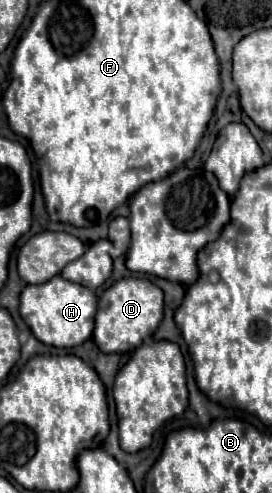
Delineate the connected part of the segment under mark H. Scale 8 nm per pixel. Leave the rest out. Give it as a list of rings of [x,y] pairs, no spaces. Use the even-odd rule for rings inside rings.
[[[60,274],[44,284],[28,284],[20,294],[20,314],[34,336],[56,348],[80,346],[92,336],[96,312],[96,294],[82,284],[64,280]]]

